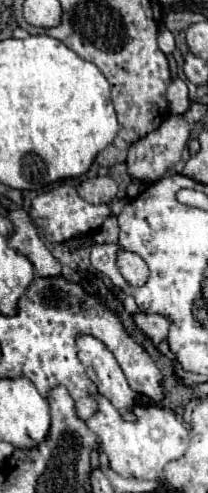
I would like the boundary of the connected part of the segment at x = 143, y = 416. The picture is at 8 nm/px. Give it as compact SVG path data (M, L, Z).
M98 397L100 409L86 425L98 435L98 441L104 453L110 459L110 467L122 477L162 477L164 465L168 461L178 459L188 449L188 431L176 419L172 409L158 405L138 405L134 413L138 413L136 423L122 421L120 413L106 401L106 397Z

